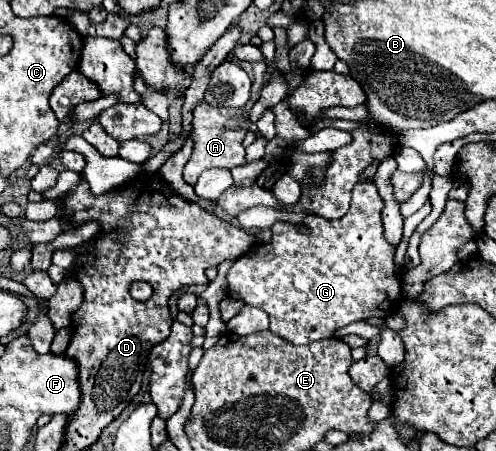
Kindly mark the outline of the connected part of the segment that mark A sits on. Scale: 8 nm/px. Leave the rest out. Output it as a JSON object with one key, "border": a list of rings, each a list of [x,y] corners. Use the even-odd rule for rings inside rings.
{"border":[[[206,102],[198,104],[192,112],[194,120],[194,152],[184,166],[184,182],[194,186],[198,176],[208,168],[234,168],[244,164],[244,146],[242,140],[246,136],[246,126],[236,126],[232,130],[226,128],[226,120],[232,118],[232,114],[224,114],[224,106],[208,106]]]}

